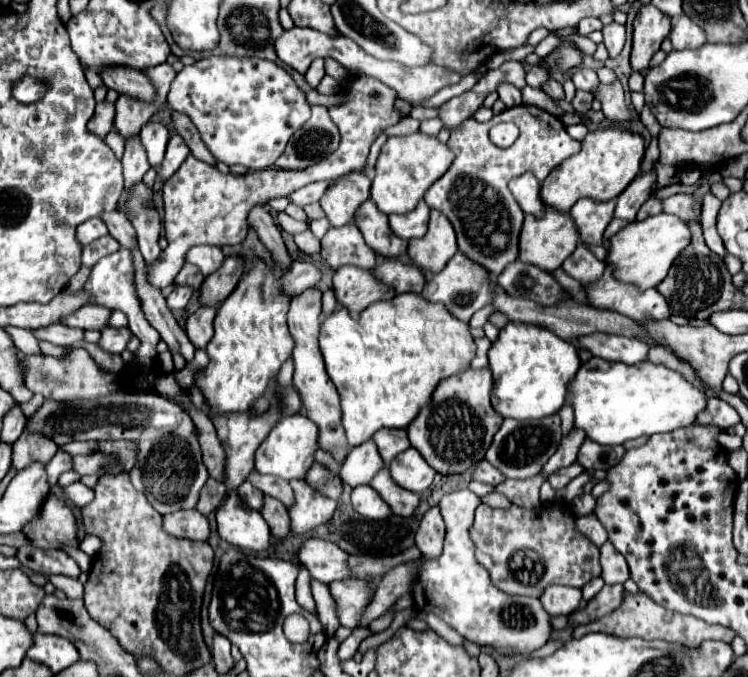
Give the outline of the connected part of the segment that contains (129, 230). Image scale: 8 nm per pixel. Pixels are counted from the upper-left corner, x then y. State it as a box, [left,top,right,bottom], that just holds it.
[100,211,136,249]

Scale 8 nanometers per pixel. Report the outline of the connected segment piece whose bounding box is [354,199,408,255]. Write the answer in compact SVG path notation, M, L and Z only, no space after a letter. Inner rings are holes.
M370 199L356 209L354 225L360 229L366 243L380 255L402 255L408 249L408 243L390 231L388 217L382 215L382 211Z

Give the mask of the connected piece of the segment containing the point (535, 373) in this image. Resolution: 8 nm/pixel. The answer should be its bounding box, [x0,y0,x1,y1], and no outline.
[488,323,580,419]

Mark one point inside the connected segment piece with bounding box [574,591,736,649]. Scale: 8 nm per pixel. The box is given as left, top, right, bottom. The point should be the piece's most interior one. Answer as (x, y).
(639, 615)

